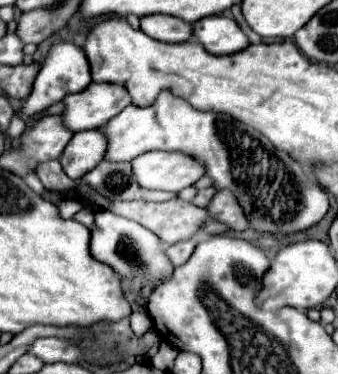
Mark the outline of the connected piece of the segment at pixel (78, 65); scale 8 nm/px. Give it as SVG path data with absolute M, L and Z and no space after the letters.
M60 42L56 46L50 48L50 52L46 54L46 60L44 60L44 66L42 70L38 72L36 76L36 82L34 82L34 90L32 94L28 96L22 112L28 116L28 114L36 114L36 112L42 112L46 110L48 106L60 102L66 94L72 94L72 92L80 92L84 88L88 88L92 82L90 78L90 66L88 66L88 60L86 60L86 54L70 44L70 42Z

